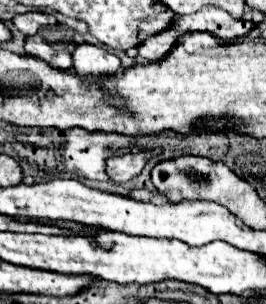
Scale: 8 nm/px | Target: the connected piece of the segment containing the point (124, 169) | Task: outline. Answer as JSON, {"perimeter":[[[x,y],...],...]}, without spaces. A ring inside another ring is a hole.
{"perimeter":[[[142,152],[142,154],[124,154],[124,156],[116,156],[116,158],[108,158],[106,160],[106,172],[110,176],[110,180],[114,180],[116,184],[128,182],[134,176],[138,176],[144,168],[144,164],[148,162],[150,154]]]}

